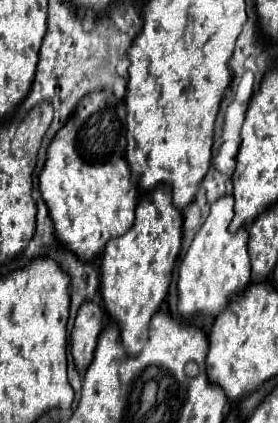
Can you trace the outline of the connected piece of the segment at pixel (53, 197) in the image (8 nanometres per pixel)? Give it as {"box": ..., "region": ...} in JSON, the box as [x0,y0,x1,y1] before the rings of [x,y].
{"box":[39,90,137,260],"region":[[[109,90],[91,92],[77,104],[71,120],[67,120],[47,148],[47,160],[39,174],[39,190],[49,208],[57,240],[81,260],[93,260],[99,256],[111,236],[121,236],[131,228],[135,216],[137,182],[125,160],[125,118],[125,102],[117,100]]]}

